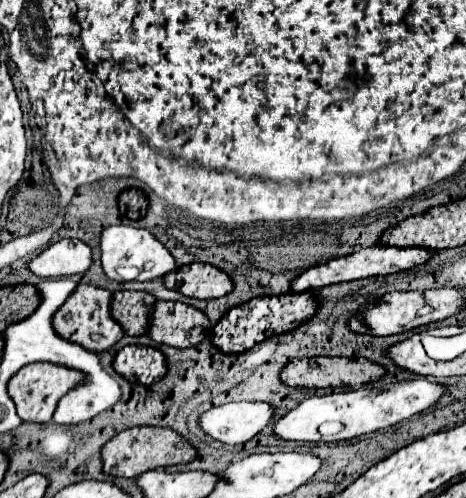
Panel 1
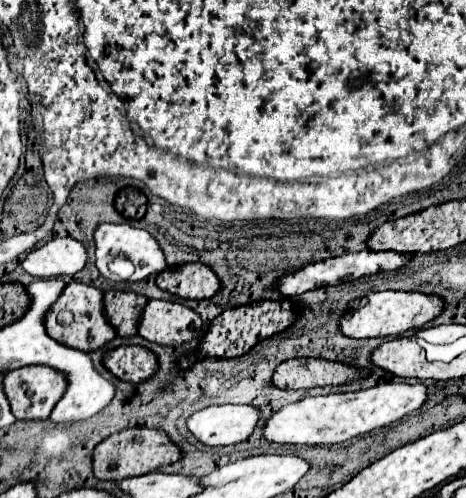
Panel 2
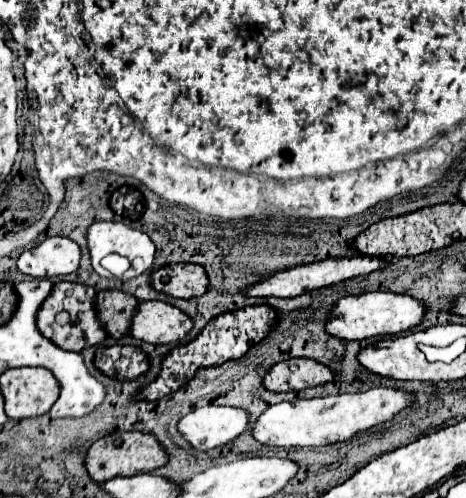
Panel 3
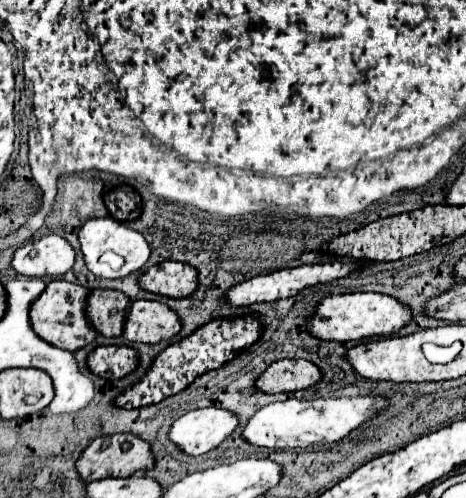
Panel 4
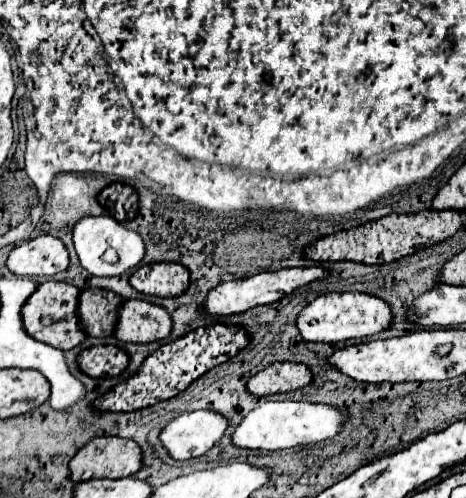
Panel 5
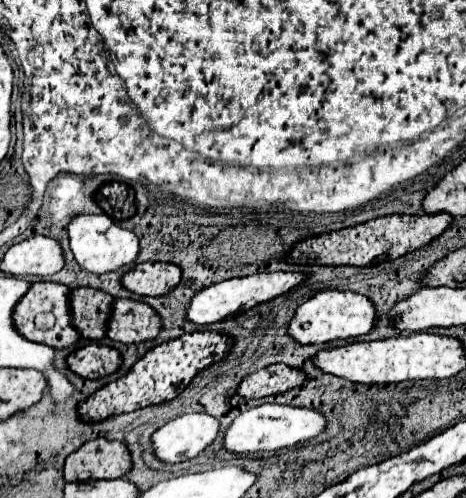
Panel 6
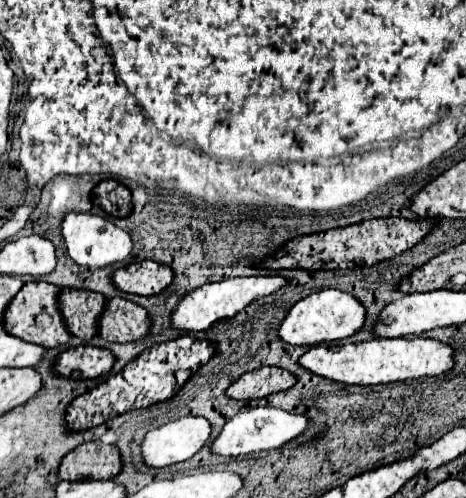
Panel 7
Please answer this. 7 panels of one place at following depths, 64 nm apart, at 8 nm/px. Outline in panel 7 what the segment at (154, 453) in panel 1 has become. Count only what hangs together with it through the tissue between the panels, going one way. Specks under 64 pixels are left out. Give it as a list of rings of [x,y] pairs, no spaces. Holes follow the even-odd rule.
[[[98,440],[94,442],[84,442],[72,452],[68,452],[58,468],[58,478],[60,480],[110,480],[120,472],[120,454],[116,446],[106,446]]]

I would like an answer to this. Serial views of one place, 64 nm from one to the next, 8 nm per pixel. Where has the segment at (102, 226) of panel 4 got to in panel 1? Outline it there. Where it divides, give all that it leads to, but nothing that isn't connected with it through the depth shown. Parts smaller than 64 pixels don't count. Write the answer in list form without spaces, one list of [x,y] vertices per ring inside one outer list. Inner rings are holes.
[[[106,226],[102,230],[100,236],[100,260],[102,260],[102,268],[104,274],[114,280],[116,274],[116,266],[136,266],[140,270],[138,274],[138,282],[144,280],[152,280],[152,278],[162,278],[164,274],[168,274],[170,270],[176,268],[174,258],[170,256],[170,252],[148,232],[148,230],[140,230],[134,226]]]

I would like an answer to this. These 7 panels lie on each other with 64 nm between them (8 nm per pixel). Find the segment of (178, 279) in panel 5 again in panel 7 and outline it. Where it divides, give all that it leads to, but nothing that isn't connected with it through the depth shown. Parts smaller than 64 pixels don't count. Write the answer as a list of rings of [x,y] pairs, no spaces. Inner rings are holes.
[[[154,260],[132,262],[112,272],[112,284],[130,294],[158,294],[172,282],[172,270]]]

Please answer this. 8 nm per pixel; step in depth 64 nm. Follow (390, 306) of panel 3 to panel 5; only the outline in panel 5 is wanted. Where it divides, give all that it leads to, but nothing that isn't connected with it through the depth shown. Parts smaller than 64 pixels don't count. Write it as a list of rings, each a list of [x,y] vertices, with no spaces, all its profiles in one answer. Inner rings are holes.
[[[328,292],[312,300],[296,318],[296,328],[304,342],[342,342],[352,338],[366,338],[390,326],[392,312],[376,296],[362,292]]]

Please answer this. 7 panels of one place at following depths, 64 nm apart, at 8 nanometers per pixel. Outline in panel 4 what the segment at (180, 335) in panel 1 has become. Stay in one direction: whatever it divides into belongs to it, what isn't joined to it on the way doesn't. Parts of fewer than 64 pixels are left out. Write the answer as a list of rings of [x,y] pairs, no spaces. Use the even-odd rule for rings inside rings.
[[[134,300],[130,302],[126,324],[122,336],[130,342],[158,344],[170,340],[180,332],[180,322],[176,312],[172,312],[162,302]]]

